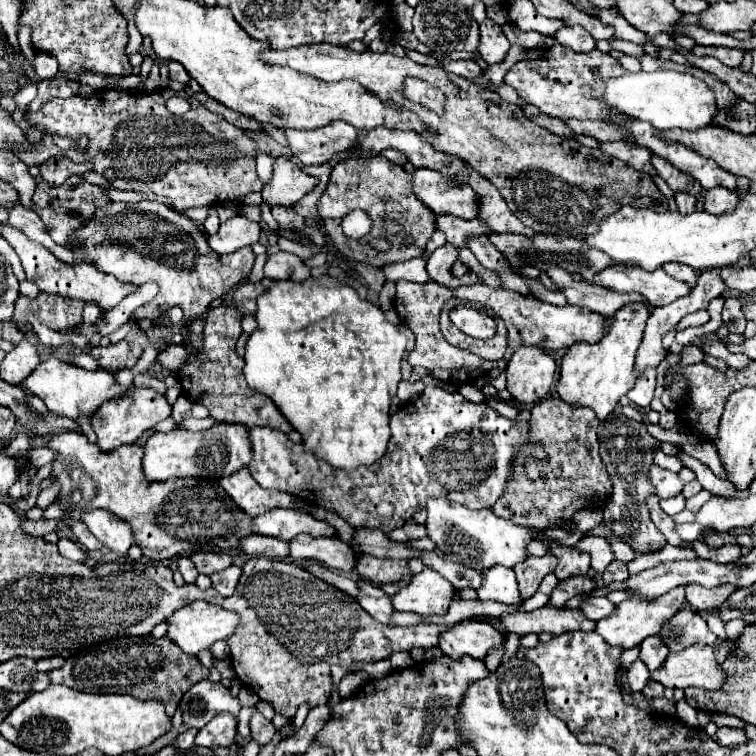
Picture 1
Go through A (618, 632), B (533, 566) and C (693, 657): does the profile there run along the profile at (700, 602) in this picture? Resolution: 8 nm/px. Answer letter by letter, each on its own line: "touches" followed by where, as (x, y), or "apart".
A: touches (685, 595)
B: apart
C: apart

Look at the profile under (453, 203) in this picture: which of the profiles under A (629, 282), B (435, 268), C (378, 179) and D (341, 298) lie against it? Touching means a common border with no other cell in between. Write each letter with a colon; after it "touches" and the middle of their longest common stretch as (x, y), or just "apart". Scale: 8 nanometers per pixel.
A: apart
B: apart
C: touches (418, 198)
D: apart

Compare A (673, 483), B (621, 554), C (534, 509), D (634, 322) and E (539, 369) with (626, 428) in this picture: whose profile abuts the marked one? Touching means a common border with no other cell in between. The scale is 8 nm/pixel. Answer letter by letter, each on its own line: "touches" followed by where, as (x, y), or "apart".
A: touches (650, 480)
B: touches (626, 542)
C: touches (604, 466)
D: touches (607, 415)
E: apart

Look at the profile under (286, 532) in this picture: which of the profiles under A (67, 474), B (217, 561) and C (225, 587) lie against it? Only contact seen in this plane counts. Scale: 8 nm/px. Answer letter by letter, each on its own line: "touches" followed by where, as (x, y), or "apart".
A: touches (252, 526)
B: apart
C: apart

